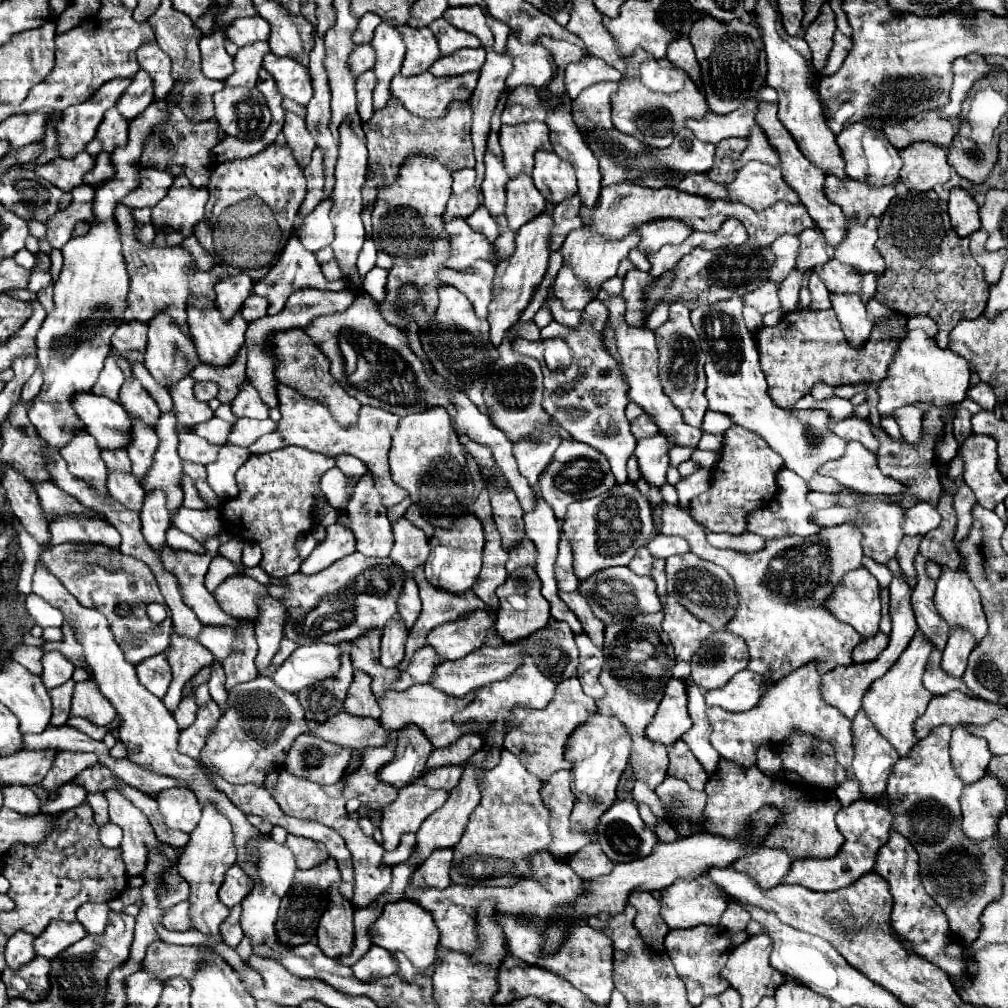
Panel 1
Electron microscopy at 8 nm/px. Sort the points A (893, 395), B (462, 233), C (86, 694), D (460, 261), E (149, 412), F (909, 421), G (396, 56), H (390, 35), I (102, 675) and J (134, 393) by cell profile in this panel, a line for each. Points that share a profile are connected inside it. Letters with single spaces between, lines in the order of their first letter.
A
B D
C
E J
F
G H
I

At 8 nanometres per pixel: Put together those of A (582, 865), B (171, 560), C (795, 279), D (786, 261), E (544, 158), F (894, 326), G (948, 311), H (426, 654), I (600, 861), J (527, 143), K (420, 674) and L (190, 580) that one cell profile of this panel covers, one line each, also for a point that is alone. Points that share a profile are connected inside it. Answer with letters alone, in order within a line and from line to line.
A I
B L
C
D
E
F
G
H K
J

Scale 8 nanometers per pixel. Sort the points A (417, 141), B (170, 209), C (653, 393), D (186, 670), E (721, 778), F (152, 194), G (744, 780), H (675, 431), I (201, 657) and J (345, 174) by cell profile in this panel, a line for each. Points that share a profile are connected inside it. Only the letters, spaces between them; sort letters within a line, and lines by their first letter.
A
B
C H
D I
E G
F
J

